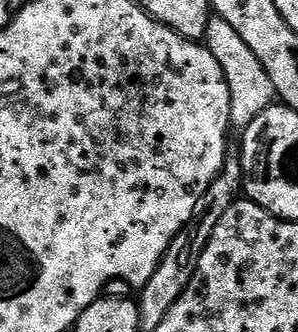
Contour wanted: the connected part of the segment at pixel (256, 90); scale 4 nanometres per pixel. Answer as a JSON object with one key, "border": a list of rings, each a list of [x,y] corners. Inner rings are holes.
{"border":[[[210,18],[203,43],[209,48],[211,57],[219,61],[219,69],[223,69],[223,77],[227,81],[227,89],[231,93],[230,124],[238,129],[249,127],[251,121],[259,117],[259,113],[263,113],[275,103],[275,92],[271,85],[271,77],[267,77],[267,69],[259,65],[259,57],[251,53],[247,41],[243,41],[243,37],[239,37],[239,33],[235,33],[235,29],[227,25],[227,21]]]}

